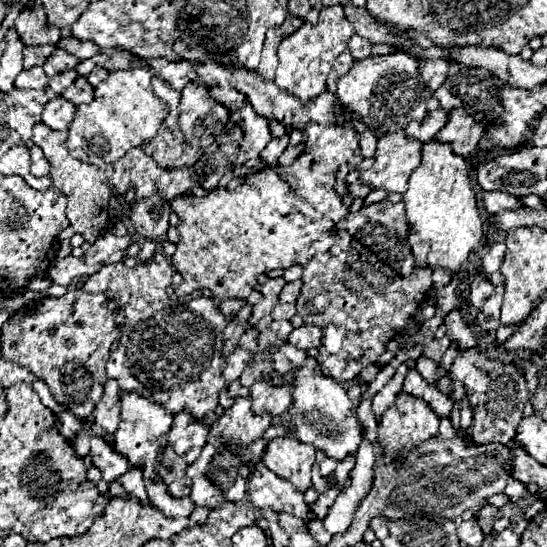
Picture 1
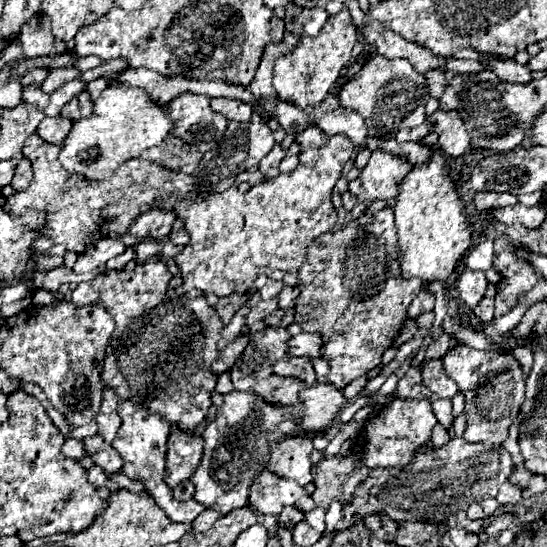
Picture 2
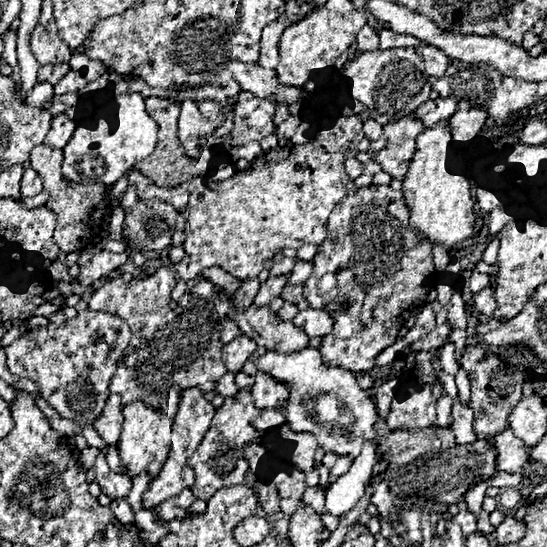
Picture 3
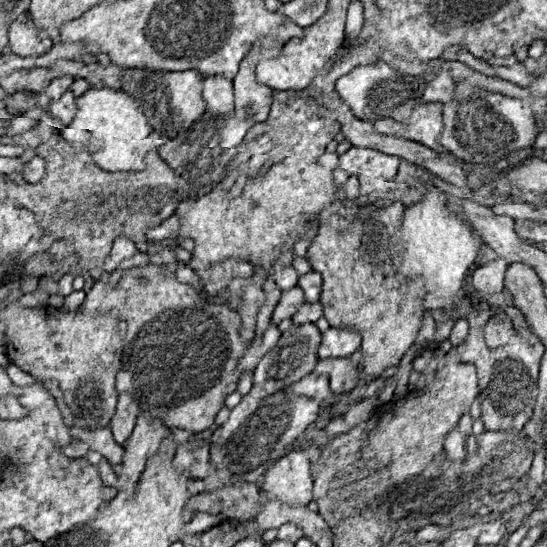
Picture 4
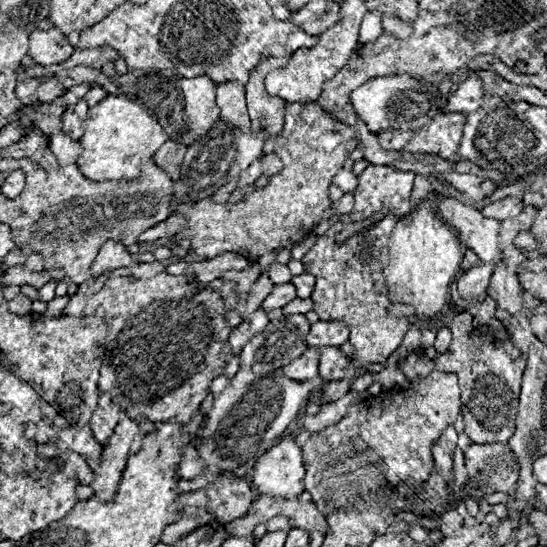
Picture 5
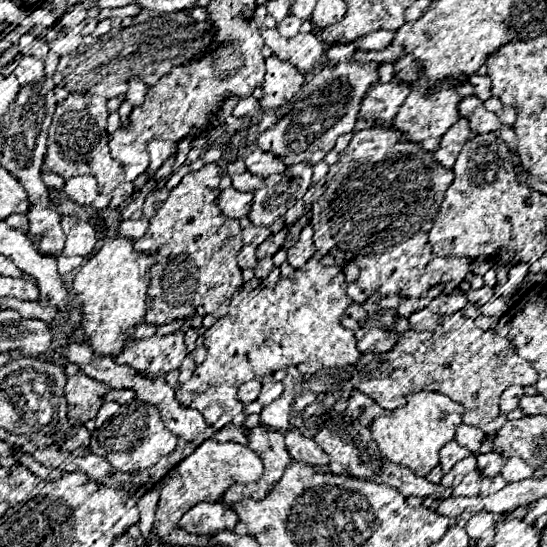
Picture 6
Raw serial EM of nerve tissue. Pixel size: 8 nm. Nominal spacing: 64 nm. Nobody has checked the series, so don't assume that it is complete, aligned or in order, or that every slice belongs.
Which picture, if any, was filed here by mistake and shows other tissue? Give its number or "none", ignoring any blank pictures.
none

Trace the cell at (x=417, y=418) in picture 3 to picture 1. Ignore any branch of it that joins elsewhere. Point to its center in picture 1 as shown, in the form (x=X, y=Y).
(x=412, y=422)

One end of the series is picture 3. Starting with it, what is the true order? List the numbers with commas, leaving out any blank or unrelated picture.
3, 1, 2, 6, 4, 5

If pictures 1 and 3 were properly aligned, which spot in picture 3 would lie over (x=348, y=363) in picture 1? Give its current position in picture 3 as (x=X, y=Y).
(x=356, y=350)

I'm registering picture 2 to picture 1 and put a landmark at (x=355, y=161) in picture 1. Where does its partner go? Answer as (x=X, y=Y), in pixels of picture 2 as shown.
(x=352, y=167)

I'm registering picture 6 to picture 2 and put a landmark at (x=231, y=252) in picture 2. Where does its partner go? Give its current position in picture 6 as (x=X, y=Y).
(x=300, y=307)

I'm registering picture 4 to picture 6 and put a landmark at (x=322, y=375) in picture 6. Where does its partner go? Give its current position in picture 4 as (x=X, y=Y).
(x=210, y=183)

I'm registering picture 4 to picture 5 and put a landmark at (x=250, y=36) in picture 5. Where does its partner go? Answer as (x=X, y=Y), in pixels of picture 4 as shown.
(x=242, y=27)

